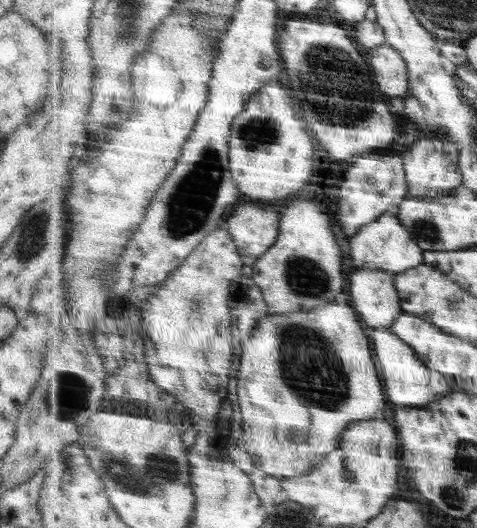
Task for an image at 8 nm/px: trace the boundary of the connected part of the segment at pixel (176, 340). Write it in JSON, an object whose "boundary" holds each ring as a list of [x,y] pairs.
{"boundary":[[[219,228],[210,233],[194,255],[176,269],[160,287],[150,295],[143,309],[140,334],[146,341],[151,377],[159,387],[179,399],[179,403],[194,410],[209,421],[219,419],[219,412],[229,399],[231,371],[233,371],[234,317],[231,313],[233,282],[243,275],[246,263],[229,229]]]}

